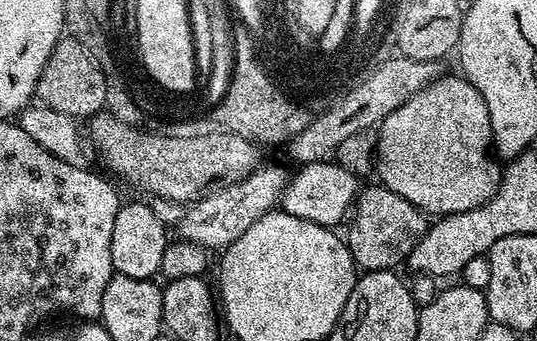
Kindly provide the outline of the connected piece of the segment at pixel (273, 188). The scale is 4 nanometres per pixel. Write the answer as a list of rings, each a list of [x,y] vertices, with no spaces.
[[[263,165],[244,181],[228,185],[228,189],[220,189],[199,203],[187,206],[176,225],[177,238],[187,239],[207,249],[225,249],[232,245],[232,241],[236,241],[236,237],[240,237],[240,233],[245,233],[249,227],[256,225],[260,217],[275,210],[287,184],[288,172],[284,168]]]

